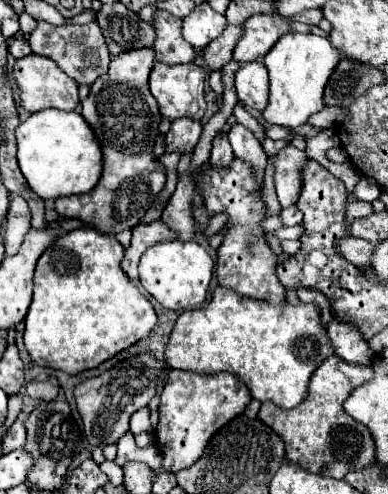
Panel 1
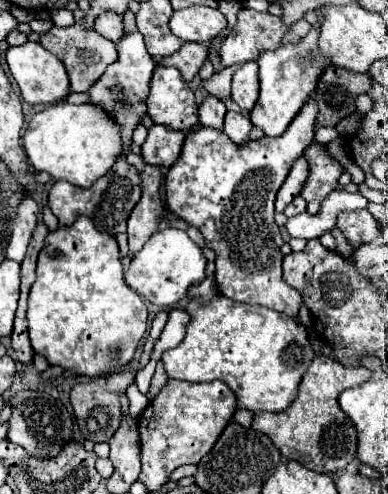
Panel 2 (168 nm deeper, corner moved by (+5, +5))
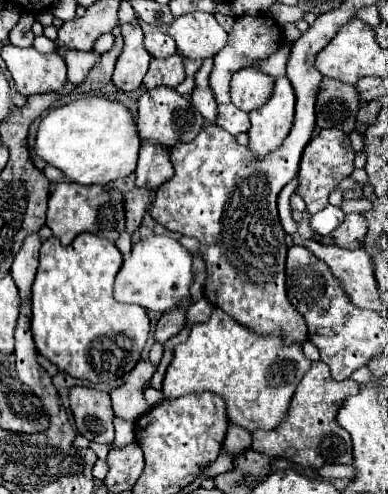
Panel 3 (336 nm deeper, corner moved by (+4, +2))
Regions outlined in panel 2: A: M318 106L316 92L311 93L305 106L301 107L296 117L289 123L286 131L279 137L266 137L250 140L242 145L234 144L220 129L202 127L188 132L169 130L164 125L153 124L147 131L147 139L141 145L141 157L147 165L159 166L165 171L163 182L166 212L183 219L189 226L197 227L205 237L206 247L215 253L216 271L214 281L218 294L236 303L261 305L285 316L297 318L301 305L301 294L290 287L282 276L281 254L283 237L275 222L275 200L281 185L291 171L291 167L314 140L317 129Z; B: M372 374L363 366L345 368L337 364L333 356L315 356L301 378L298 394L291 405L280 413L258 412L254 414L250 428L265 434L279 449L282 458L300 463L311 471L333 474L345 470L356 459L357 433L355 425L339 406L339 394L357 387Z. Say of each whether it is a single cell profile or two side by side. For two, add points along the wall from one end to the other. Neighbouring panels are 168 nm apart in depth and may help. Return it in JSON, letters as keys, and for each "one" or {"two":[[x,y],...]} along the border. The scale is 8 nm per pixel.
{"A":{"two":[[185,132],[179,154],[175,162],[166,170]]},"B":"one"}

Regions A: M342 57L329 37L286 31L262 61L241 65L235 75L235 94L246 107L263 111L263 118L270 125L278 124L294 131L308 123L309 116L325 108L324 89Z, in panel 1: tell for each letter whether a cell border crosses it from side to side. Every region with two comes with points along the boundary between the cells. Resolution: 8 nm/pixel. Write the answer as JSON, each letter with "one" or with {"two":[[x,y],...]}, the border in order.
{"A":{"two":[[263,61],[268,77],[267,103],[263,110]]}}

